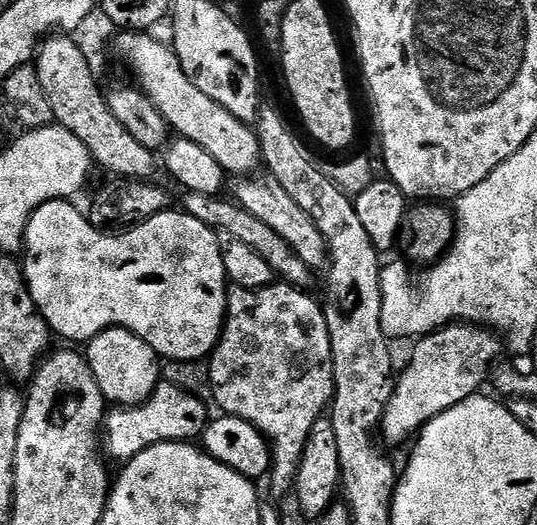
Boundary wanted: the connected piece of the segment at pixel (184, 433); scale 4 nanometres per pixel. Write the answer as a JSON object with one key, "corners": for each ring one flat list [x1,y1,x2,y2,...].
{"corners":[[167,382,158,383,153,396,138,407,113,409,105,416,103,424,103,451,110,460,134,459,143,449,151,449,151,445,160,443,183,443,204,436,205,426,210,421,211,412,205,408,204,398,189,395,175,385]]}

